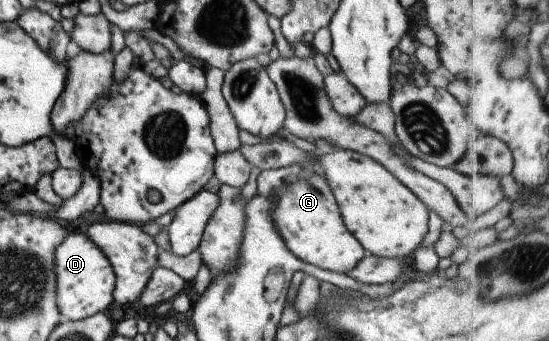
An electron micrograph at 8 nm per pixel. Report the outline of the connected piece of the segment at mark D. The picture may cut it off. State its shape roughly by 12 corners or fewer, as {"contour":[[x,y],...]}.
{"contour":[[86,234],[53,259],[57,308],[80,321],[112,303],[115,273]]}

